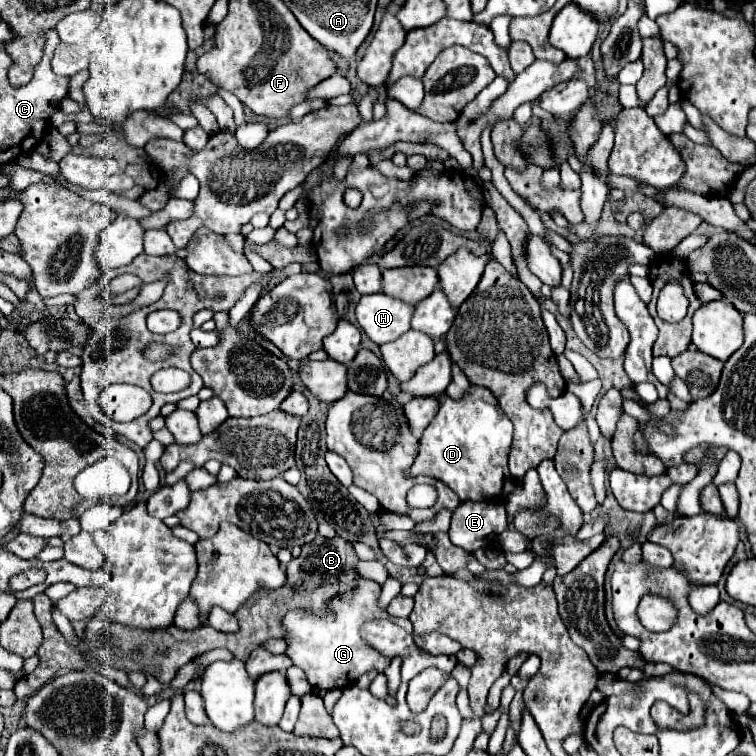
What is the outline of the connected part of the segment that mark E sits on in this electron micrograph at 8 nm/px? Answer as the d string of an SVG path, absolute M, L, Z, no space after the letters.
M462 502L450 524L450 540L464 548L466 552L476 552L478 548L490 544L496 534L508 528L506 510L502 502Z

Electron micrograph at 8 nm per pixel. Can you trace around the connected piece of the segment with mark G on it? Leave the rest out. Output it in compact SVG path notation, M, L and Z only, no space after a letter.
M360 578L358 584L350 590L350 594L336 594L326 602L326 614L318 616L312 610L290 610L282 618L282 626L288 630L286 642L286 656L292 660L294 666L302 668L306 672L306 678L312 688L318 690L334 690L334 688L348 688L356 684L356 680L376 668L378 672L384 672L384 668L390 664L388 658L378 654L374 648L366 646L360 640L360 624L374 619L389 619L390 622L398 624L406 632L412 633L412 622L406 618L394 618L388 616L386 610L376 610L378 598L380 598L382 586Z

